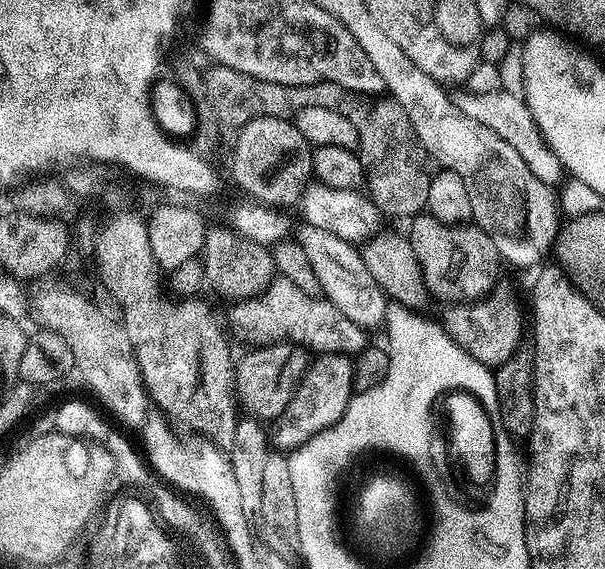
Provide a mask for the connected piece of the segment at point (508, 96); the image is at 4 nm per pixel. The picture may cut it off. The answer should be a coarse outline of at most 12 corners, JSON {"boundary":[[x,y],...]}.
{"boundary":[[454,93],[461,114],[509,142],[552,186],[565,169],[520,93]]}

